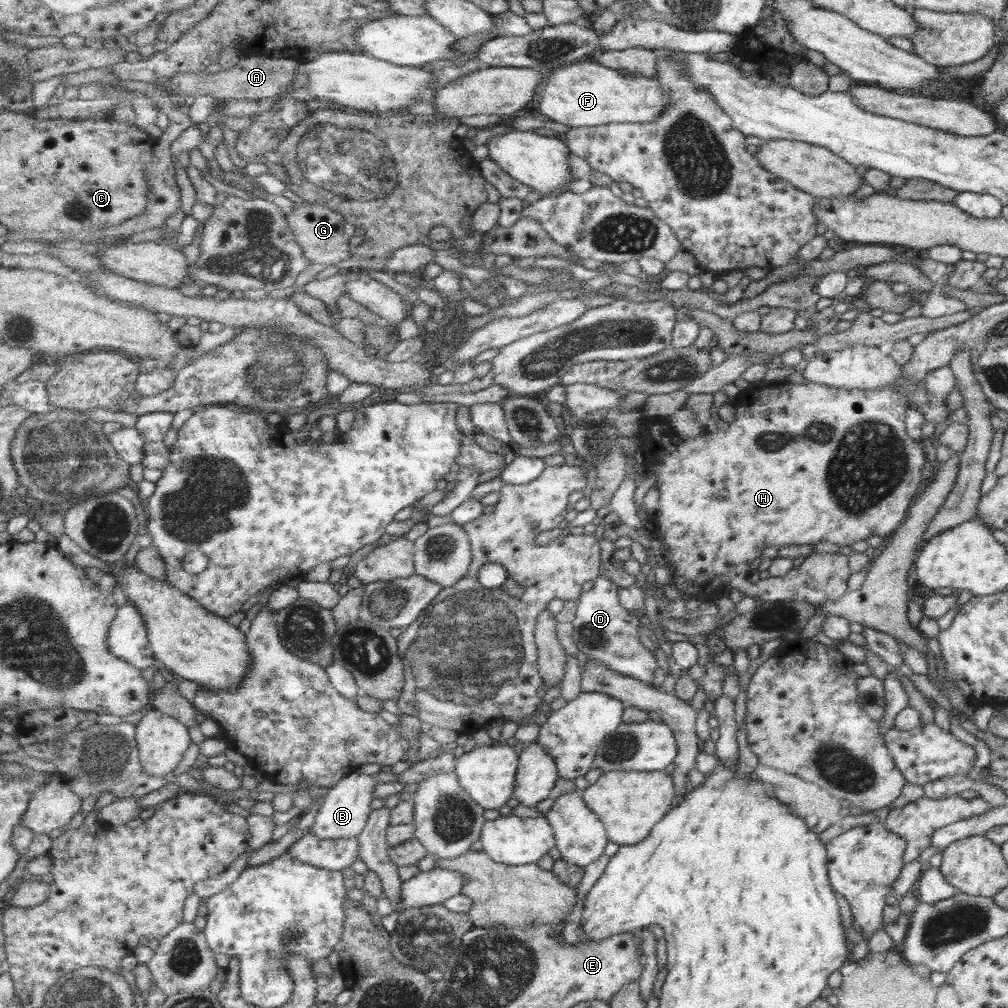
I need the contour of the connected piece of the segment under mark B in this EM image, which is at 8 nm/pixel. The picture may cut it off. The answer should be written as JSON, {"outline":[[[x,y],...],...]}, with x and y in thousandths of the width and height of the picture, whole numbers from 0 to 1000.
{"outline":[[[350,766],[340,772],[321,791],[320,799],[315,803],[313,813],[309,820],[309,826],[324,833],[336,833],[348,830],[355,830],[365,817],[368,802],[372,794],[372,782],[376,779],[376,774],[368,768],[360,766]]]}

